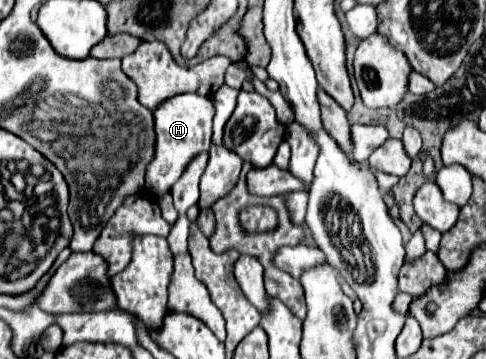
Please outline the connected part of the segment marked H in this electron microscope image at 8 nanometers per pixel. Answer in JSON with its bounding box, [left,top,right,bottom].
[145,94,215,196]

